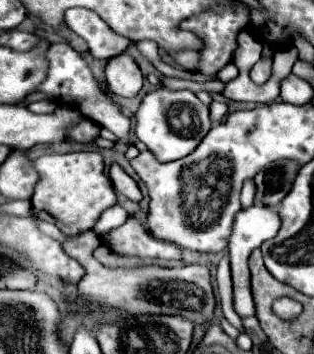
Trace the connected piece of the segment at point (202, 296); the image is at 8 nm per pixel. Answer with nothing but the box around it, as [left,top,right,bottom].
[37,221,215,323]

